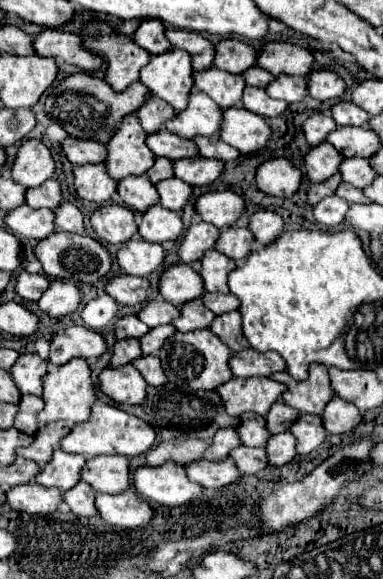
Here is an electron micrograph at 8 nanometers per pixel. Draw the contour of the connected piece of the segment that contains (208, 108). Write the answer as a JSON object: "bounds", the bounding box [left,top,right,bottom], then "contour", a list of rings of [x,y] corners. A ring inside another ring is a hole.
{"bounds":[165,91,221,139],"contour":[[[191,91],[187,109],[177,111],[173,119],[165,123],[169,133],[175,133],[183,139],[191,139],[195,135],[213,137],[221,127],[221,107],[213,103],[205,93]]]}

